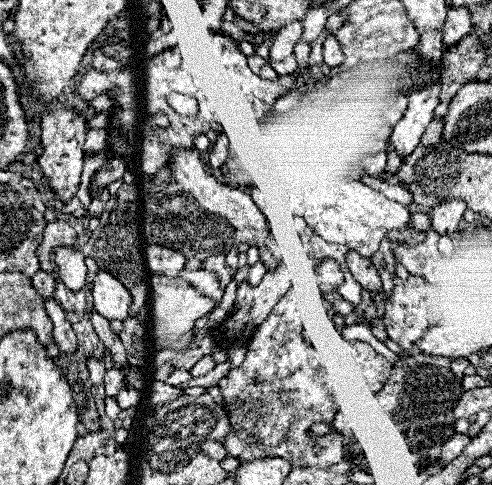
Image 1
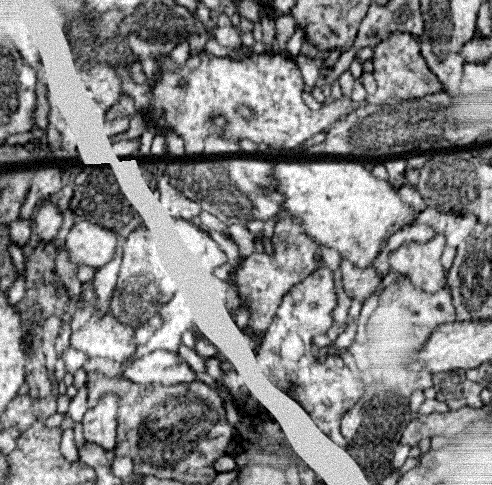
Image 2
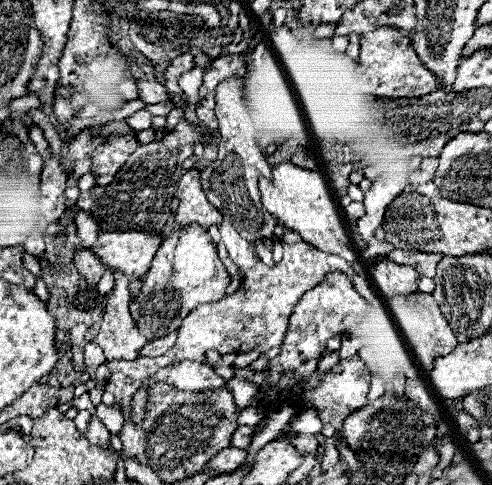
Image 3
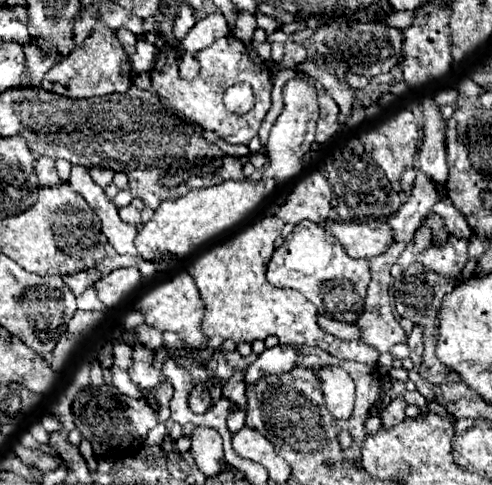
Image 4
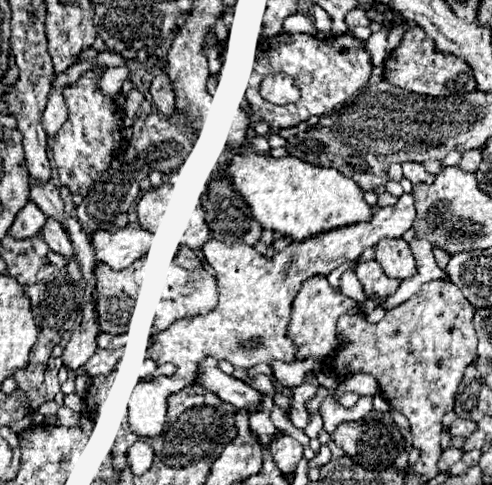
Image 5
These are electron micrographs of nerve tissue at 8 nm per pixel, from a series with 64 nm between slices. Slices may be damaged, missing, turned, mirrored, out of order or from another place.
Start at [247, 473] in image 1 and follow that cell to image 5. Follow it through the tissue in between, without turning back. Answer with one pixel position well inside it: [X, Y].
[287, 453]

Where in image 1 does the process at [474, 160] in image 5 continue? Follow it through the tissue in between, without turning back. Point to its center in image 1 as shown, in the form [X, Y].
[431, 137]

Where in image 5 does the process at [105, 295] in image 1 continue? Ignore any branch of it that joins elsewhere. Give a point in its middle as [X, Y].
[116, 249]

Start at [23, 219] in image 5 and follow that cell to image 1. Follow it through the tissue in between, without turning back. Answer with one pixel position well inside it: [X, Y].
[44, 282]

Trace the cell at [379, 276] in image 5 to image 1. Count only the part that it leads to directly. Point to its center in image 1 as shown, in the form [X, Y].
[363, 269]

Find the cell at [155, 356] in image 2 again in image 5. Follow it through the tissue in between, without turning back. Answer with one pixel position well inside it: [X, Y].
[230, 389]

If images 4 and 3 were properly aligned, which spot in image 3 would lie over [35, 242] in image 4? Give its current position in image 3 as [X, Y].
[452, 226]

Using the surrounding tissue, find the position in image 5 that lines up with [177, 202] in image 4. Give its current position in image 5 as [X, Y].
[347, 182]

